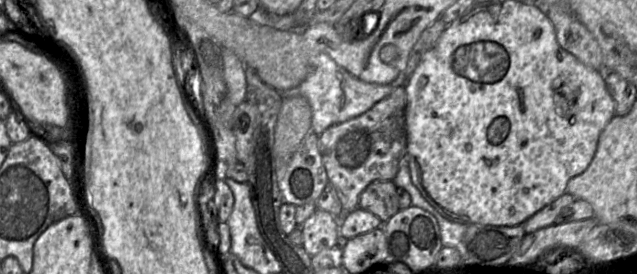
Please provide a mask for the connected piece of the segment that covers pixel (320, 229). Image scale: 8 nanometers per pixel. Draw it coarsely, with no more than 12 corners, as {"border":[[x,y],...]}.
{"border":[[317,209],[301,226],[310,256],[340,244],[336,217]]}

